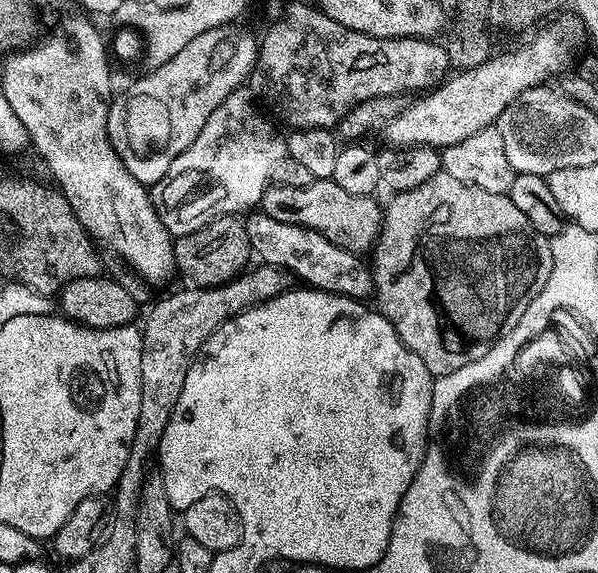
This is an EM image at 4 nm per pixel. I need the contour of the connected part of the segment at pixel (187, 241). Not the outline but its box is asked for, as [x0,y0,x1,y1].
[173,216,252,287]

